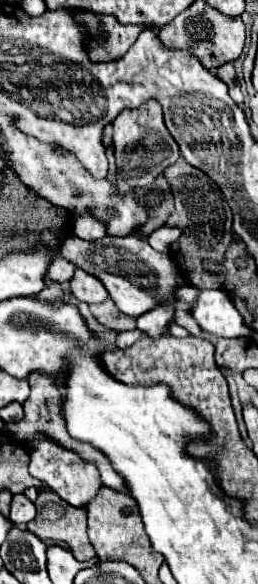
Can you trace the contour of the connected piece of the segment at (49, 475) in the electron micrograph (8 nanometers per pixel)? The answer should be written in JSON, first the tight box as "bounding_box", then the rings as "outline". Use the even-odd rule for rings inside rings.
{"bounding_box":[30,438,102,506],"outline":[[[34,438],[30,442],[30,450],[32,450],[30,474],[36,476],[38,480],[42,480],[46,486],[50,486],[50,490],[54,490],[68,504],[72,504],[72,506],[88,504],[96,496],[98,488],[102,486],[100,474],[98,474],[96,466],[86,464],[78,454],[58,446],[50,438]]]}

